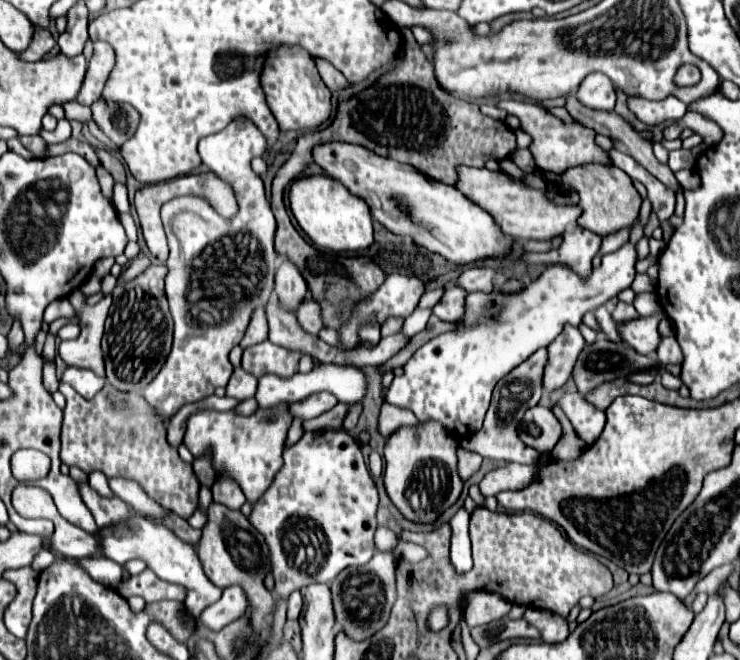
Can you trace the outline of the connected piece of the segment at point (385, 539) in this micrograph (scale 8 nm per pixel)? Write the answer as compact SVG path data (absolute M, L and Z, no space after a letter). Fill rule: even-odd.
M378 526L378 530L376 530L376 548L386 550L386 552L394 552L396 544L398 544L396 534L386 526Z

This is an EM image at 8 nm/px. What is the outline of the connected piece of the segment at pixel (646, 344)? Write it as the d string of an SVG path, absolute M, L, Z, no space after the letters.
M664 312L650 316L650 318L638 318L626 324L618 324L622 340L628 342L636 352L640 354L654 354L660 346L660 334L658 334L658 322L664 318Z

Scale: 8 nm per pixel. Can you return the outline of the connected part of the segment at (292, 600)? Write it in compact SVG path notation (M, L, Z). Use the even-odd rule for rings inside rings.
M292 592L290 598L288 598L288 618L290 620L296 620L302 612L302 596L300 592Z

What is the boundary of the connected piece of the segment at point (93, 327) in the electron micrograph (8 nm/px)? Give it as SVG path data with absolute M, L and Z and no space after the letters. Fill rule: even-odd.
M79 289L68 296L79 319L80 336L76 340L68 340L60 344L60 358L68 366L88 368L104 378L104 356L100 350L100 340L104 334L104 324L108 317L108 308L112 304L112 296L104 294L97 304L88 305L86 297Z

